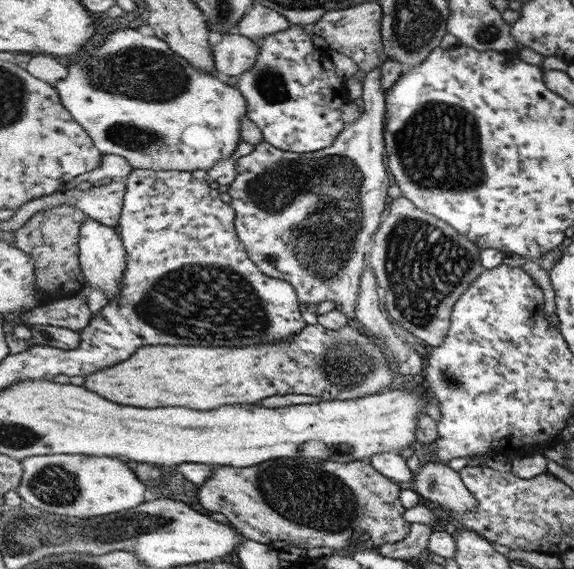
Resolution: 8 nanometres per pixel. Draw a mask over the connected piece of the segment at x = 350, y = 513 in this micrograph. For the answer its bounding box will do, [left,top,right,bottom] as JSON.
[198,457,411,552]

